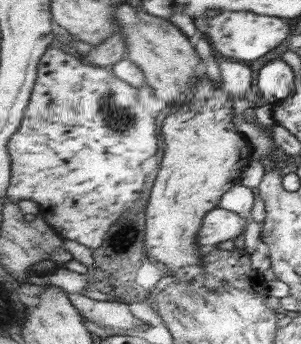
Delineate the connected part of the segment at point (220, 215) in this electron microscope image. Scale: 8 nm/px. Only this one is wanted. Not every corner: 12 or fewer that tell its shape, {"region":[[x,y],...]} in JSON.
{"region":[[221,207],[203,220],[198,243],[204,250],[239,238],[245,218]]}

